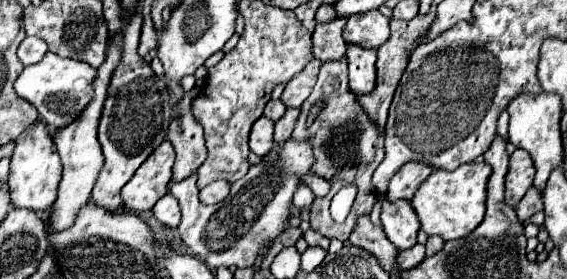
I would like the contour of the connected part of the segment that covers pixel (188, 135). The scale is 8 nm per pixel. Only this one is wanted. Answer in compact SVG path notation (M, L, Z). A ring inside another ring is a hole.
M198 88L184 94L182 104L182 124L178 124L178 132L174 132L174 124L168 130L168 140L172 142L176 150L176 162L172 168L172 182L180 182L190 178L206 160L206 146L204 146L204 134L202 126L196 124L196 120L190 116L190 104L194 96L198 96Z

